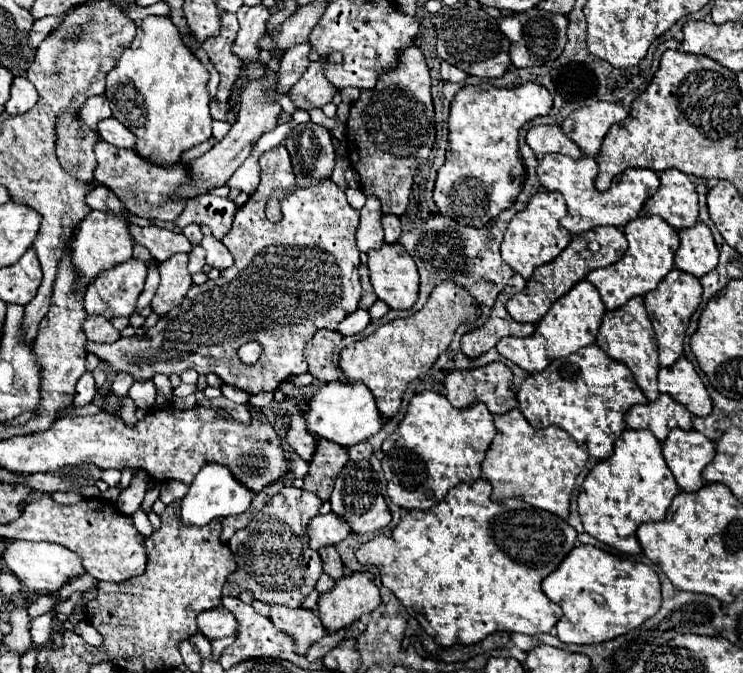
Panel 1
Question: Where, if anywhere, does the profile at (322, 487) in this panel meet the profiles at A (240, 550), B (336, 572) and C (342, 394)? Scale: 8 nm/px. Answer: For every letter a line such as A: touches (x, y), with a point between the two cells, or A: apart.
A: touches (314, 494)
B: apart
C: touches (333, 442)

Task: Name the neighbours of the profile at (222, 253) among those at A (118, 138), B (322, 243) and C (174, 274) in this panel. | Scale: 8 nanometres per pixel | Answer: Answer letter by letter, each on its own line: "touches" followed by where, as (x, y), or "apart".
A: apart
B: touches (230, 255)
C: apart

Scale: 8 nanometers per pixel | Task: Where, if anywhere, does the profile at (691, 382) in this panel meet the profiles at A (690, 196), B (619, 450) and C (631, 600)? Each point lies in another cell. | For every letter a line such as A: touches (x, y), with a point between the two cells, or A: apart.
A: apart
B: apart
C: apart

